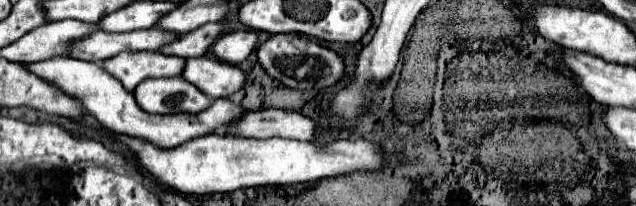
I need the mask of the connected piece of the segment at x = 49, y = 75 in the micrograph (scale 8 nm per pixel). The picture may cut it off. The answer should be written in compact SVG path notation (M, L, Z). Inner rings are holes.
M58 57L58 59L48 59L42 63L32 63L28 67L40 79L58 85L64 93L80 99L82 105L88 109L88 113L94 115L100 125L108 127L114 133L130 135L130 137L142 139L146 143L156 143L156 147L162 147L162 149L174 149L192 139L210 135L218 129L226 129L230 123L236 123L246 113L246 109L242 109L240 105L234 105L228 99L218 99L206 111L202 111L198 115L186 115L186 113L182 113L182 115L150 115L136 105L134 95L130 91L126 91L122 87L122 83L118 83L118 79L114 79L108 71L104 71L104 67L100 63L88 63L88 61L80 61L74 57Z

